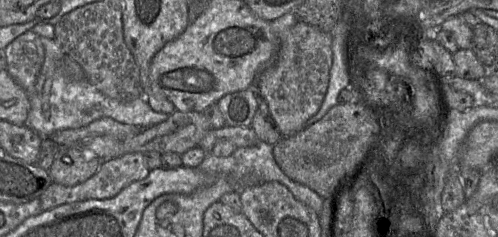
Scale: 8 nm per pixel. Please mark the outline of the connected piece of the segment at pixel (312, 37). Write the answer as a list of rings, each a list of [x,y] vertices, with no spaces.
[[[297,21],[279,38],[278,51],[256,79],[261,99],[268,104],[271,117],[283,137],[306,127],[306,122],[320,109],[325,98],[332,65],[332,35],[315,26]]]

